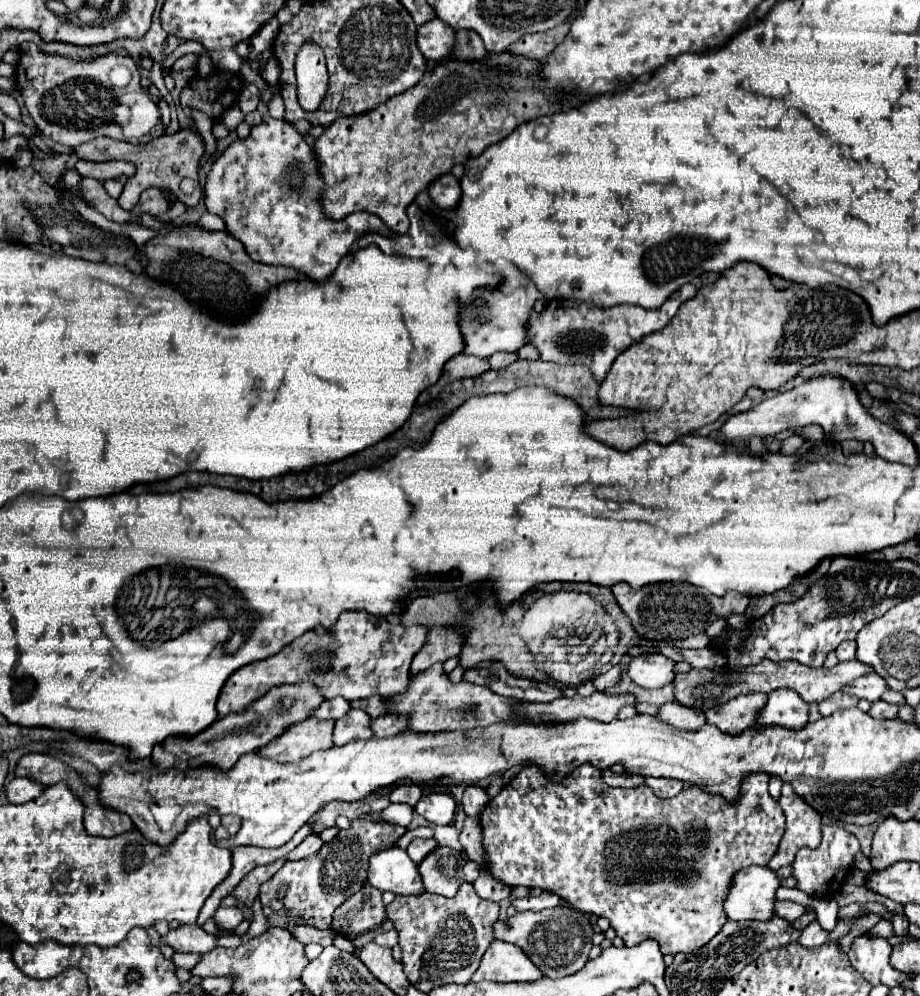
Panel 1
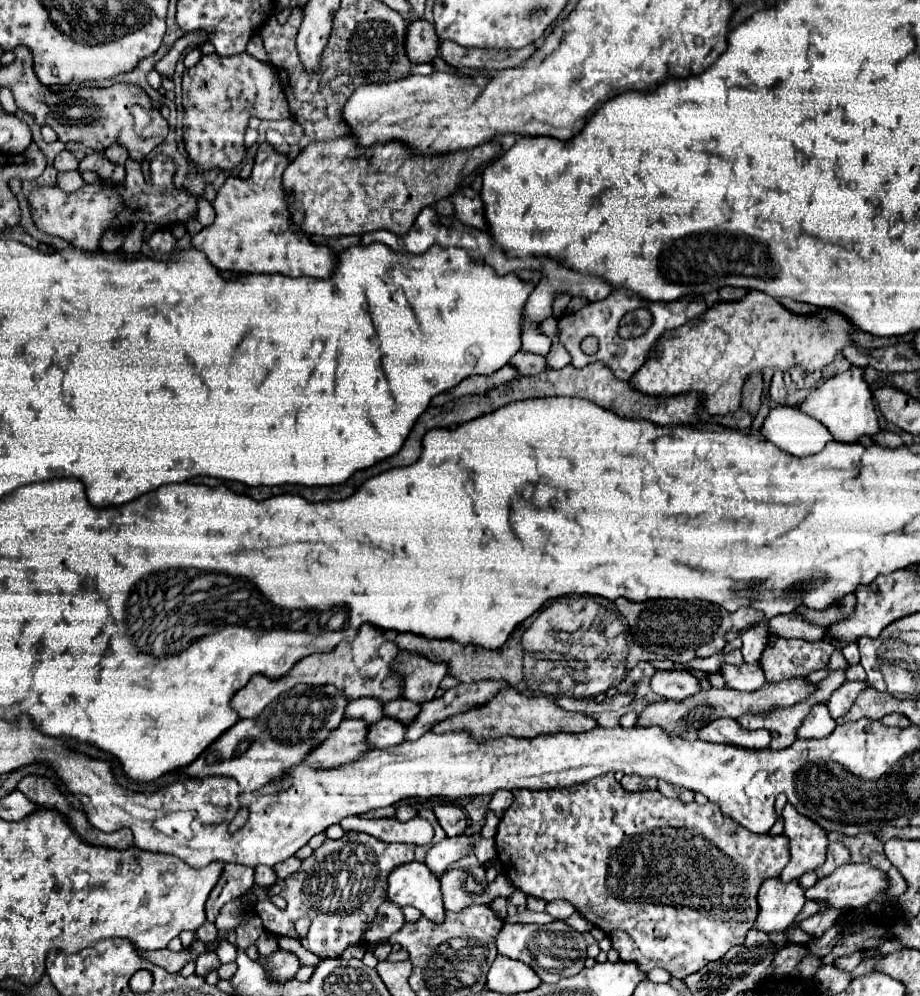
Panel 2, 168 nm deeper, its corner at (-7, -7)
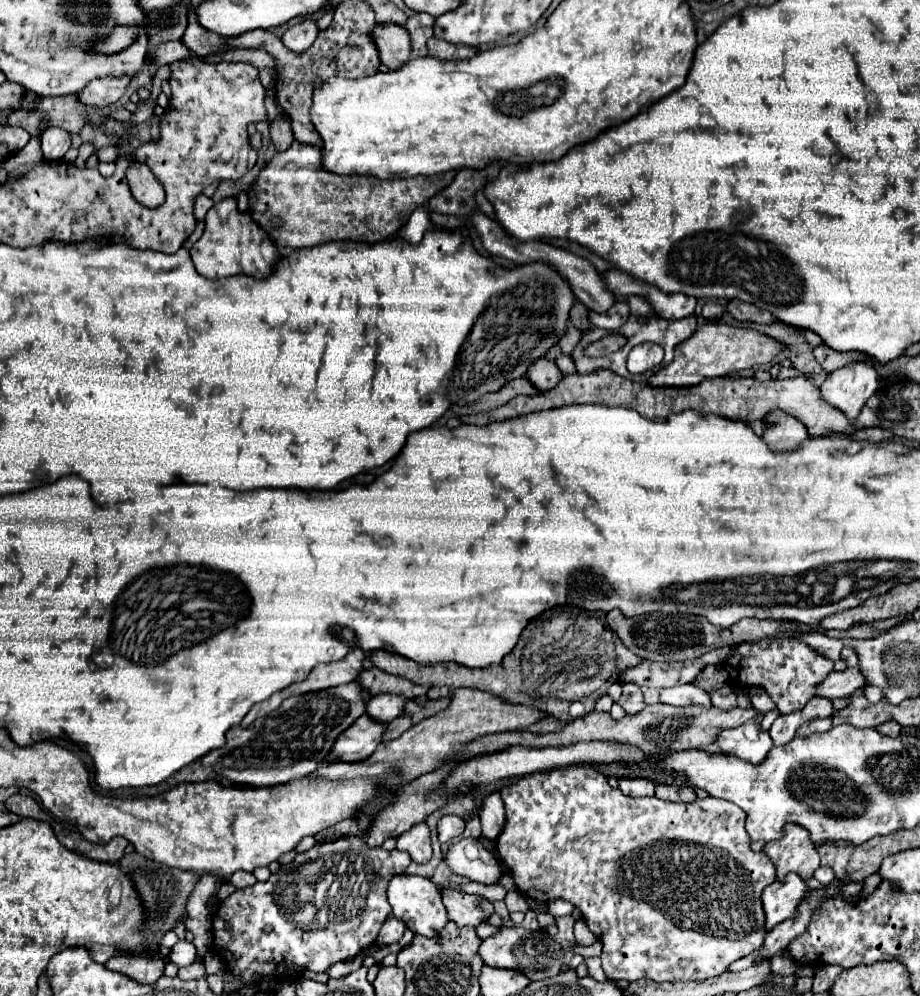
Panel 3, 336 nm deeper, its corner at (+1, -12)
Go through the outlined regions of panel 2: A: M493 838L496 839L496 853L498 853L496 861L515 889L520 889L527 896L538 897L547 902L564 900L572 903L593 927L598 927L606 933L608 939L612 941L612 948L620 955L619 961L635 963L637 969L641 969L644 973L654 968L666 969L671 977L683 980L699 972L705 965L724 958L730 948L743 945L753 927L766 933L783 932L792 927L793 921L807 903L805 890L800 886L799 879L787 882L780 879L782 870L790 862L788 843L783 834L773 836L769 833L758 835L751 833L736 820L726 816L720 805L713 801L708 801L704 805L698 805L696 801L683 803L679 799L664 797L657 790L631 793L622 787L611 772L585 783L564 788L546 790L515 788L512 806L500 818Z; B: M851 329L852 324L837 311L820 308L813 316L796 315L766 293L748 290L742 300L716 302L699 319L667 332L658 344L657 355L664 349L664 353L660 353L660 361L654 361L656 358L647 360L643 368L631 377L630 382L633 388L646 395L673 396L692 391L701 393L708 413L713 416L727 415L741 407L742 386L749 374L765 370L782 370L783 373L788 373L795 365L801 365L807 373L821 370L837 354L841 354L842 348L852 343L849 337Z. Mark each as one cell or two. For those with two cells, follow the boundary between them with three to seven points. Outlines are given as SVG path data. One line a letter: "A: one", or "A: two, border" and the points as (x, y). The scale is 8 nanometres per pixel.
A: two, border (779, 878), (768, 877), (759, 887), (756, 895), (759, 911), (753, 924), (754, 926)
B: one

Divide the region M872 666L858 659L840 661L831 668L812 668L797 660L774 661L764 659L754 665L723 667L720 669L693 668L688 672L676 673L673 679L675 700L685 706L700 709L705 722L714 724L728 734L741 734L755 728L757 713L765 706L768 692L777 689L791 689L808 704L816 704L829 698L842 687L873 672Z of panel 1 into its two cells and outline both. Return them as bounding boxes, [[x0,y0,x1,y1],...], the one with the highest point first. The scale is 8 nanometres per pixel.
[[673,659,873,710],[700,693,768,734]]

